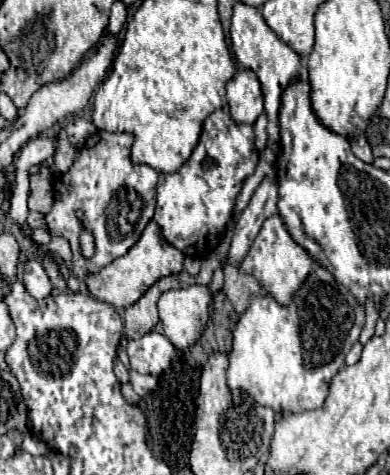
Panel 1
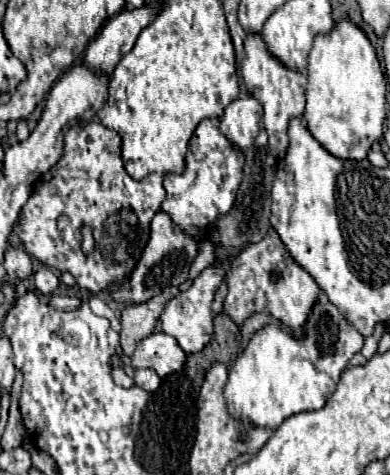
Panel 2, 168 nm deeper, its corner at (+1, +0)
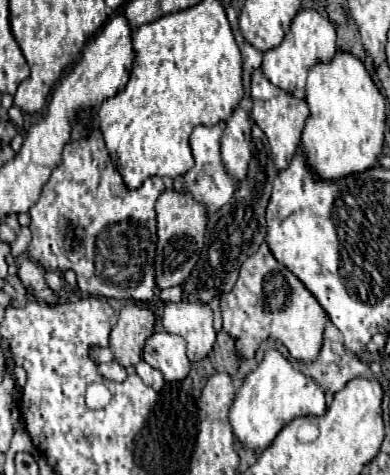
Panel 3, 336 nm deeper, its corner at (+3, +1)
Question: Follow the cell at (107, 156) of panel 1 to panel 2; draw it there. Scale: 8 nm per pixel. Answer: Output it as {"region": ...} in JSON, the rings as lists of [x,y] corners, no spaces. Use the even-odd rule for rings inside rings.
{"region":[[[99,122],[77,124],[65,134],[63,156],[59,158],[59,162],[35,182],[35,190],[19,214],[17,236],[23,242],[25,250],[39,262],[57,268],[59,272],[73,274],[79,288],[89,292],[107,290],[113,282],[123,280],[135,268],[135,262],[139,260],[149,240],[149,222],[165,200],[161,182],[161,174],[149,174],[143,180],[133,180],[125,172],[121,160],[121,136],[115,130],[109,130]],[[83,222],[93,228],[95,236],[95,252],[91,256],[83,256],[81,246],[75,244],[75,228],[79,228]]]}

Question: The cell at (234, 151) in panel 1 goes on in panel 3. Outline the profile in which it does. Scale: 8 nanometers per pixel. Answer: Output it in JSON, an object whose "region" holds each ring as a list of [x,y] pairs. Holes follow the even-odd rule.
{"region":[[[223,125],[195,127],[191,133],[191,149],[193,149],[193,157],[195,157],[195,167],[189,173],[173,179],[173,187],[179,191],[193,193],[193,197],[205,205],[207,213],[219,211],[233,197],[233,191],[235,191],[235,181],[227,175],[223,161],[221,161],[221,153],[219,153],[221,135],[223,135]]]}

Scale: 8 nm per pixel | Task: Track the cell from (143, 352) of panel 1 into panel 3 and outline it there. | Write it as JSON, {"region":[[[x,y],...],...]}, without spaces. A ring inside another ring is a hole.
{"region":[[[165,331],[153,333],[143,349],[143,359],[159,369],[167,383],[183,381],[189,375],[189,359],[185,355],[185,339]]]}

